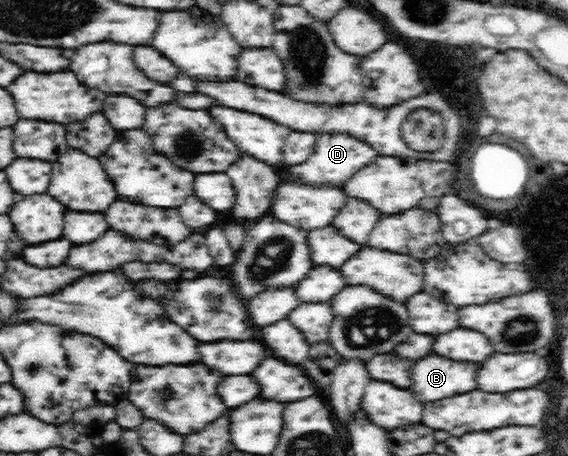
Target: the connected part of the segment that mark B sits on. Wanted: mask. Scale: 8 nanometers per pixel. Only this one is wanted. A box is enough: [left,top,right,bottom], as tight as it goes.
[412,356,480,403]

